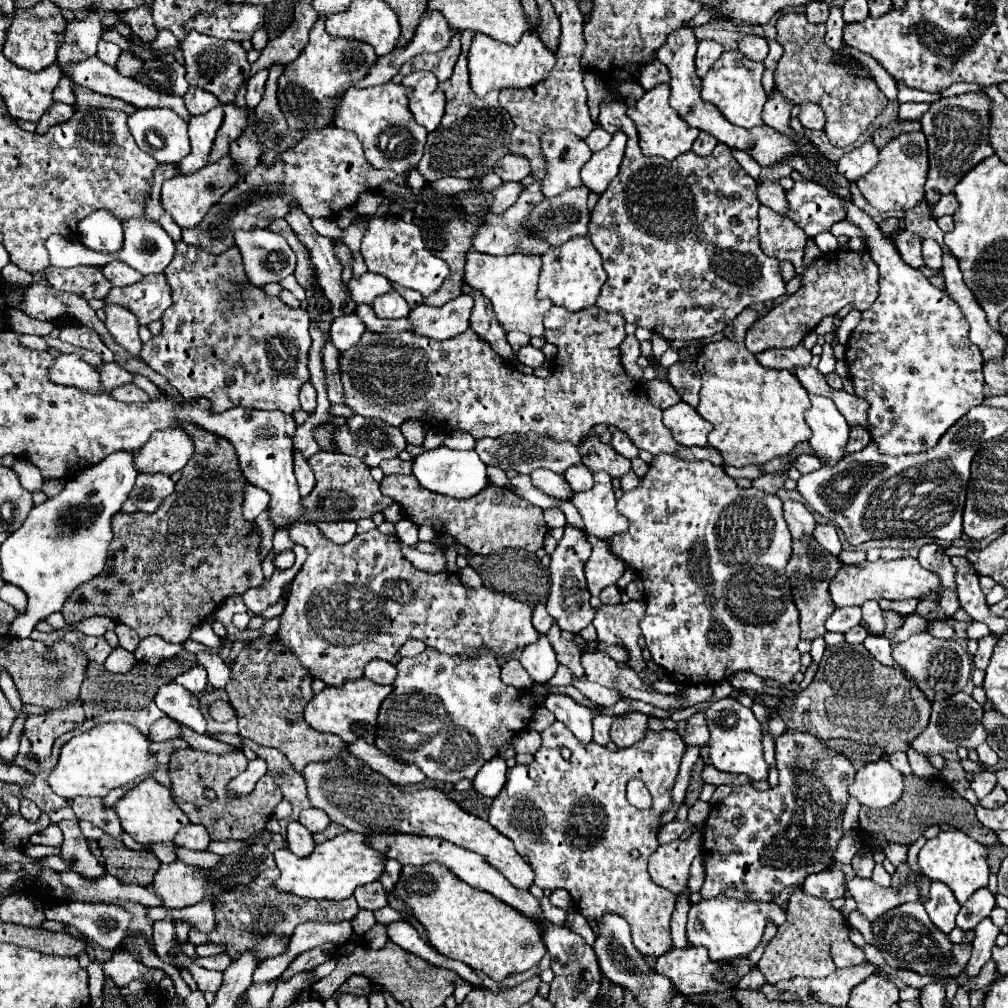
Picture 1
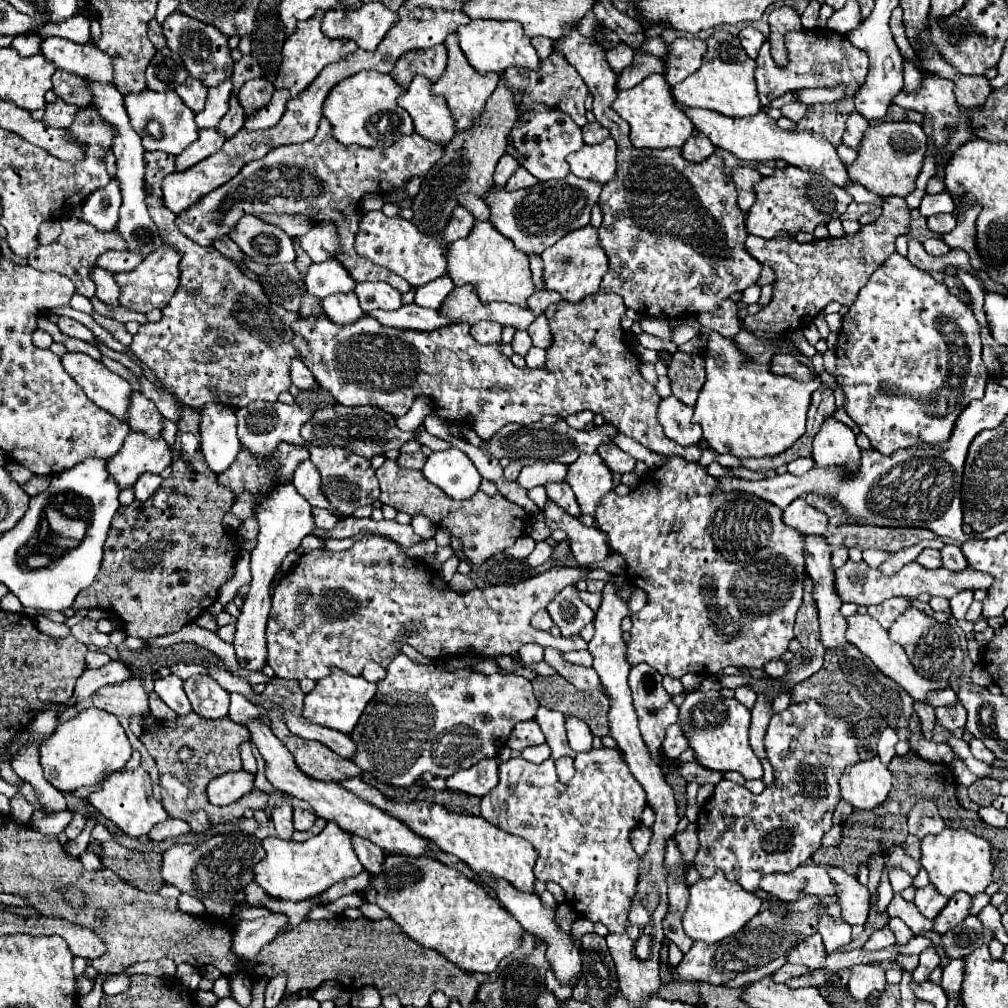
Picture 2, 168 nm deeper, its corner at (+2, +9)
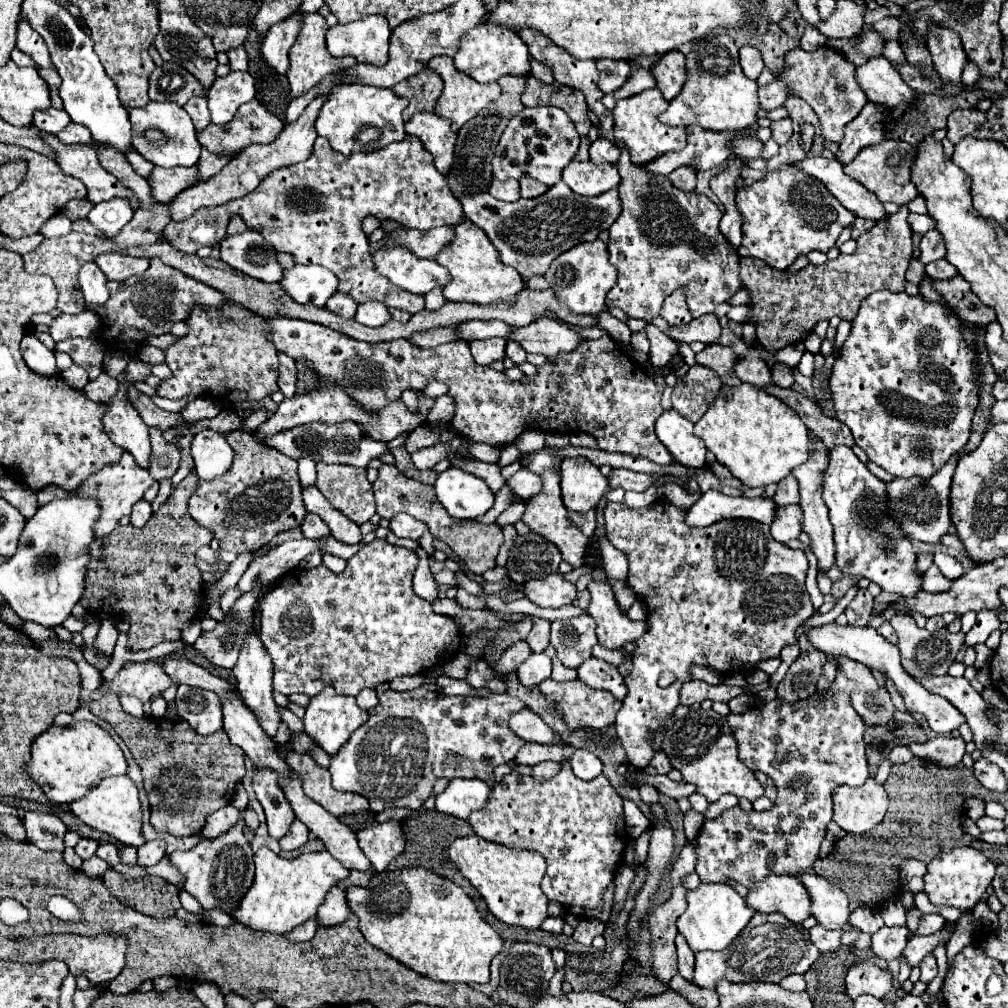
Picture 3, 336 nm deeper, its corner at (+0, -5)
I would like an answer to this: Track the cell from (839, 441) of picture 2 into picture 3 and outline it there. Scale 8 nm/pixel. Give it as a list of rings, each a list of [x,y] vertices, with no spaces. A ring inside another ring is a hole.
[[[836,446],[828,452],[828,466],[822,472],[824,502],[830,508],[830,520],[834,526],[836,564],[846,574],[858,574],[880,584],[884,592],[900,596],[916,596],[922,586],[922,578],[916,574],[916,554],[910,540],[892,524],[882,520],[886,514],[886,486],[878,480],[866,464],[848,446]]]

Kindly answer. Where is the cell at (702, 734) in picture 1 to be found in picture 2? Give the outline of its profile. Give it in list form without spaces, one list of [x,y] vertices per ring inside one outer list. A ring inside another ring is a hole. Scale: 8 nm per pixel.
[[[672,724],[672,726],[666,730],[666,738],[662,740],[662,754],[664,754],[666,758],[676,760],[686,748],[688,748],[688,740],[684,738],[680,726],[678,726],[678,724]]]

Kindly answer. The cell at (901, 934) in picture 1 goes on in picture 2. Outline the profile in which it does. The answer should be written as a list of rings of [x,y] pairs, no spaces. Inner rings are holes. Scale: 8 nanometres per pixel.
[[[890,918],[888,926],[890,926],[890,930],[896,934],[896,942],[898,942],[898,944],[906,944],[910,938],[914,938],[912,930],[910,930],[900,918]]]

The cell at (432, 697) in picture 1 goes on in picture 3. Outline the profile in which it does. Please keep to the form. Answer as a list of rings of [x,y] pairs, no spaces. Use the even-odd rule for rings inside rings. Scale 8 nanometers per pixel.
[[[422,686],[408,692],[386,690],[380,694],[380,702],[370,710],[370,718],[364,728],[356,730],[348,744],[340,748],[330,762],[332,786],[344,792],[362,794],[374,812],[382,812],[388,806],[420,808],[422,802],[432,794],[432,786],[438,778],[480,778],[494,784],[494,768],[508,760],[514,760],[518,748],[524,744],[516,736],[508,720],[512,714],[524,710],[526,704],[510,694],[488,694],[488,696],[446,696],[442,692],[430,692]]]

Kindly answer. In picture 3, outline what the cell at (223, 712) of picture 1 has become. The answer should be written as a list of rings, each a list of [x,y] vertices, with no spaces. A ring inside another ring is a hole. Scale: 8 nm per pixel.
[[[180,684],[176,694],[176,710],[200,736],[210,736],[222,730],[222,704],[214,692]]]

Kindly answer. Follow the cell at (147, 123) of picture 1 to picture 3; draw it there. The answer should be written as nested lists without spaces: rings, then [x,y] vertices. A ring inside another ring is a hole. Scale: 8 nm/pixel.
[[[148,102],[144,108],[128,108],[130,122],[132,122],[132,146],[154,166],[172,168],[172,166],[192,166],[200,158],[200,142],[196,138],[196,128],[192,118],[186,114],[182,106],[168,104],[168,102]],[[146,130],[160,130],[166,140],[160,144],[150,142],[144,134]]]

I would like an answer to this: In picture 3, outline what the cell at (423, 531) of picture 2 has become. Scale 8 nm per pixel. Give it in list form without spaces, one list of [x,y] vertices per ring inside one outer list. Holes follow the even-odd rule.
[[[400,514],[390,520],[390,530],[396,536],[410,538],[410,540],[420,540],[420,536],[428,530],[428,526],[416,518],[410,518],[408,514]]]

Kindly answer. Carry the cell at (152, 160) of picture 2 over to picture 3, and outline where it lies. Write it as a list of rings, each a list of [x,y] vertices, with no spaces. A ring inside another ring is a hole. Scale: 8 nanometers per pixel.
[[[132,152],[132,156],[128,156],[128,162],[130,162],[132,168],[134,168],[142,178],[146,178],[146,180],[148,180],[148,176],[150,176],[152,170],[154,170],[154,166],[152,166],[148,160],[144,160],[138,152]]]

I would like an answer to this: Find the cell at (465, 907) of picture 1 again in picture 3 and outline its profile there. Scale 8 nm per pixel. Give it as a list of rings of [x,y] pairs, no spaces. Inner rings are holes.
[[[404,868],[394,872],[374,874],[366,888],[348,888],[346,900],[352,912],[360,918],[364,938],[384,950],[388,956],[400,960],[414,972],[438,982],[484,984],[490,980],[490,962],[502,950],[500,934],[480,916],[476,904],[454,882],[424,868]]]

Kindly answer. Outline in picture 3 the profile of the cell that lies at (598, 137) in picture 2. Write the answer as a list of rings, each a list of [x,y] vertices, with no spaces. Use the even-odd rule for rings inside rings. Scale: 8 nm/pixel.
[[[598,138],[590,146],[590,162],[594,162],[594,164],[602,164],[602,162],[614,162],[616,164],[618,156],[620,156],[620,148],[606,138]]]

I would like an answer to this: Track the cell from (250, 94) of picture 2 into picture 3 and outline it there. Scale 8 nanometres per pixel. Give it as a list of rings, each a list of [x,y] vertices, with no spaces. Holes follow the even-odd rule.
[[[250,100],[238,108],[232,122],[228,122],[224,128],[210,124],[204,132],[198,132],[198,140],[210,152],[226,152],[234,156],[254,142],[272,142],[282,132],[282,128],[284,124],[280,118],[270,114],[258,100]]]

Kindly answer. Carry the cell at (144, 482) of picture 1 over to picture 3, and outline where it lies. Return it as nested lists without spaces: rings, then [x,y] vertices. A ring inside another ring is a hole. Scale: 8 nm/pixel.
[[[138,500],[138,502],[134,504],[134,508],[132,508],[132,514],[130,514],[132,524],[134,524],[136,528],[142,528],[142,526],[148,522],[150,516],[152,516],[152,506],[150,506],[150,502],[146,502],[146,500]]]

